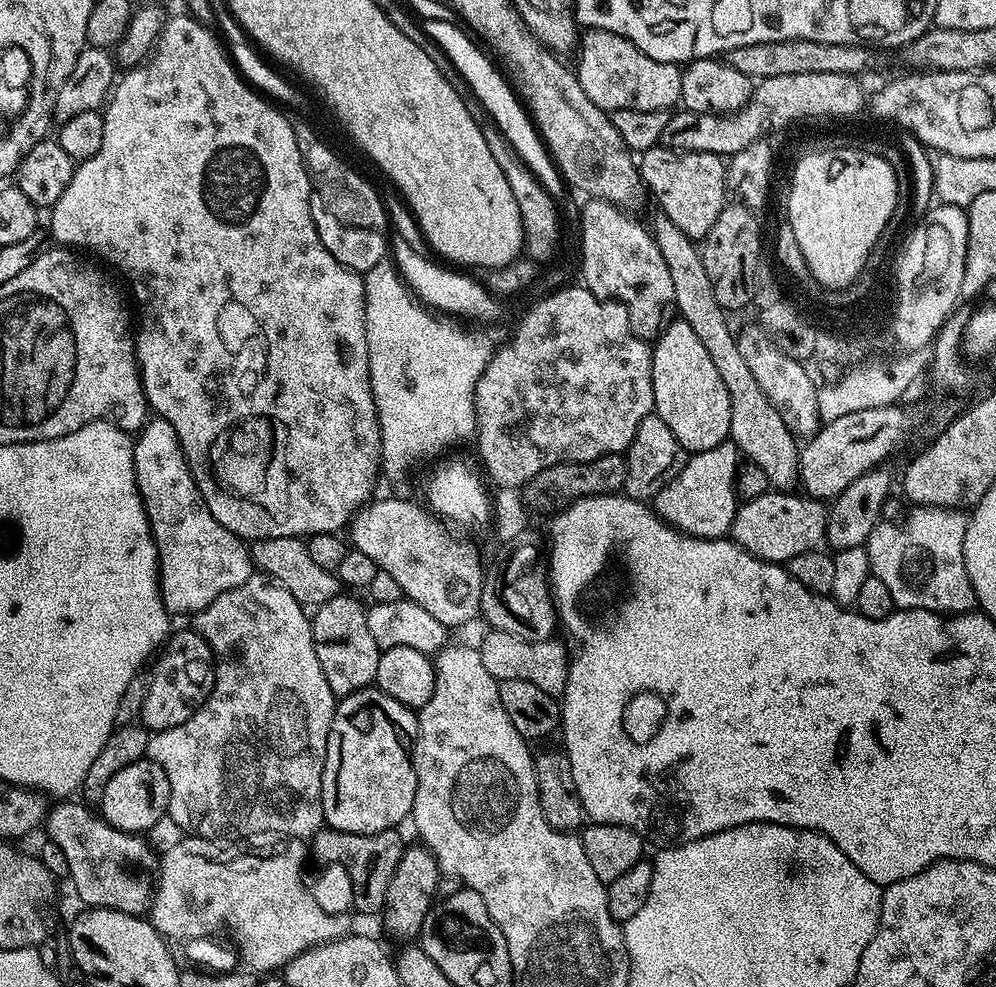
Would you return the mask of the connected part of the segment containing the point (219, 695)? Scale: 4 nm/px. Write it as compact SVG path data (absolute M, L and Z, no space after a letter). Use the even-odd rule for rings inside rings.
M254 574L242 586L234 586L234 590L226 590L208 608L200 608L195 613L194 630L212 648L216 682L208 700L186 722L161 732L152 732L148 737L147 759L153 760L162 770L166 770L166 778L170 782L170 802L166 815L181 827L185 834L205 838L220 838L223 832L232 836L256 836L259 832L277 832L283 838L315 837L324 824L322 810L322 770L326 762L326 742L330 734L330 722L336 713L338 697L330 690L330 682L326 682L326 674L322 674L322 666L318 666L318 654L314 650L312 637L312 621L305 605L295 600L290 590L276 580L264 574Z

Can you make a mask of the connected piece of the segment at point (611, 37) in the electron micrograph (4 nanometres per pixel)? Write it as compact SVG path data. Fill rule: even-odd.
M589 28L579 37L579 52L580 57L574 63L576 77L580 79L582 90L586 90L586 98L599 108L609 113L619 108L663 112L681 103L681 65L658 62L638 50L634 42L601 28Z

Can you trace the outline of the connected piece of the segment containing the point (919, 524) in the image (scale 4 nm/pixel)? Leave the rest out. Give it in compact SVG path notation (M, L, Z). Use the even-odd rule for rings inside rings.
M931 506L912 510L901 524L878 522L868 535L871 575L886 582L897 609L930 608L941 614L960 614L976 604L964 561L965 517L959 511Z

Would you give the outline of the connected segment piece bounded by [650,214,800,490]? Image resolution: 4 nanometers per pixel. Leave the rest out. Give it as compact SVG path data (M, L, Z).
M663 214L650 224L650 231L656 240L658 250L662 250L662 258L666 258L666 266L670 270L670 279L674 281L675 311L698 334L702 346L710 353L718 374L722 374L722 382L726 382L726 394L730 394L730 430L731 443L750 462L762 466L769 485L776 490L788 490L797 483L800 474L800 448L797 437L782 422L782 414L762 394L762 386L758 386L758 378L750 374L750 366L746 366L746 358L742 358L742 350L738 350L738 336L728 325L726 309L714 298L714 286L710 286L710 277L706 274L706 266L702 266L702 258L697 241L691 240L670 218Z

